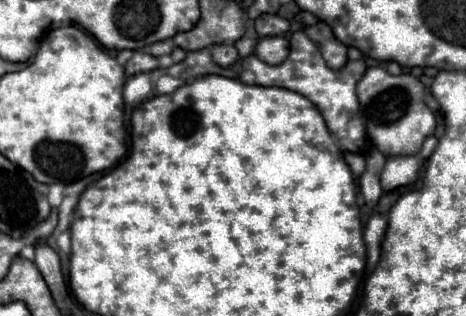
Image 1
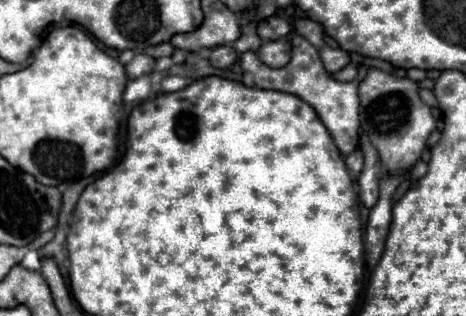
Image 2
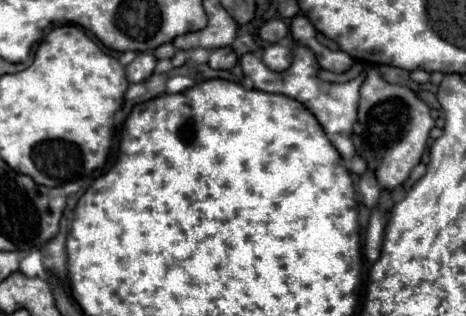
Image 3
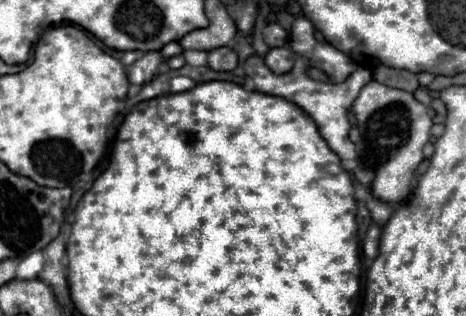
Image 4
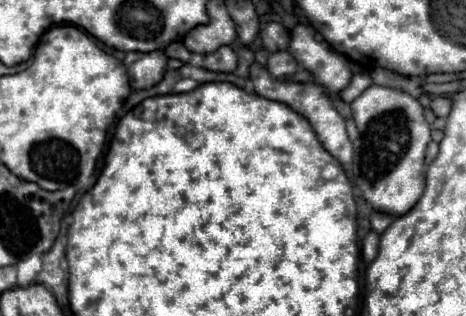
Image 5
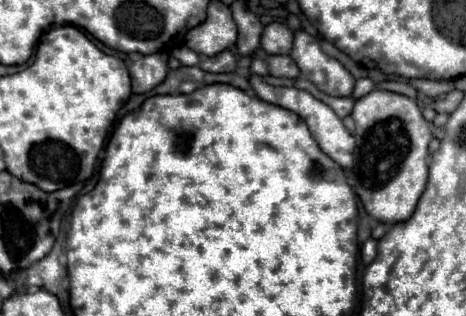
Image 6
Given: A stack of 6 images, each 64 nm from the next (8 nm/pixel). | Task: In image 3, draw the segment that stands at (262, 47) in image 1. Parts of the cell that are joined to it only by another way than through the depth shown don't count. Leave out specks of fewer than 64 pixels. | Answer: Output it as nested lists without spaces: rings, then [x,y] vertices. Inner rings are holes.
[[[268,44],[264,48],[262,60],[274,72],[284,72],[292,64],[292,50],[284,44]]]

